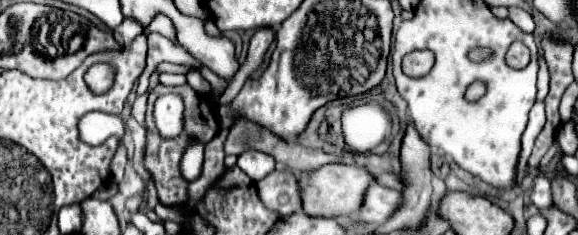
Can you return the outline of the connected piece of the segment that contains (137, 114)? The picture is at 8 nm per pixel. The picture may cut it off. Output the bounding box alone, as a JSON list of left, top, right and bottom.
[132,94,148,128]

